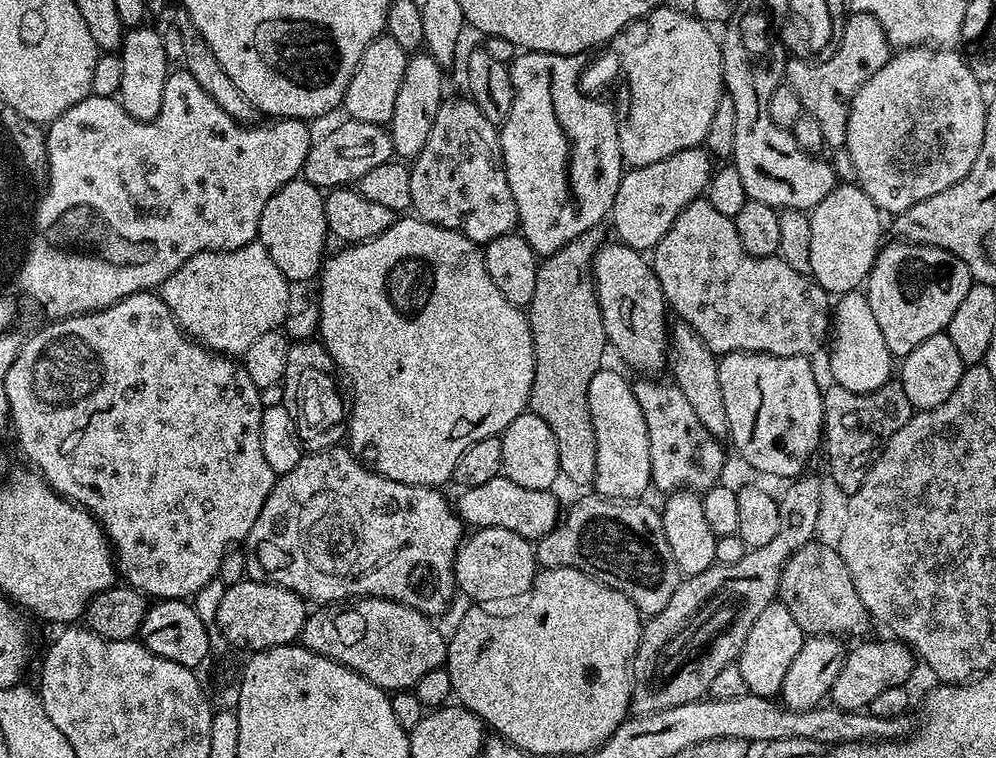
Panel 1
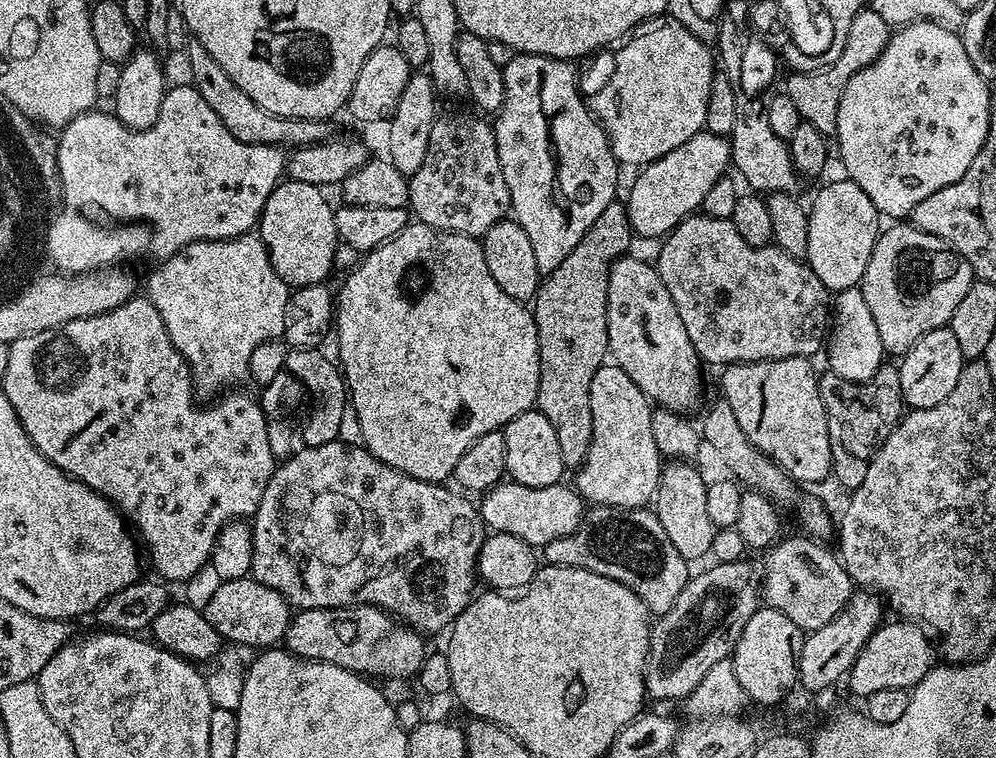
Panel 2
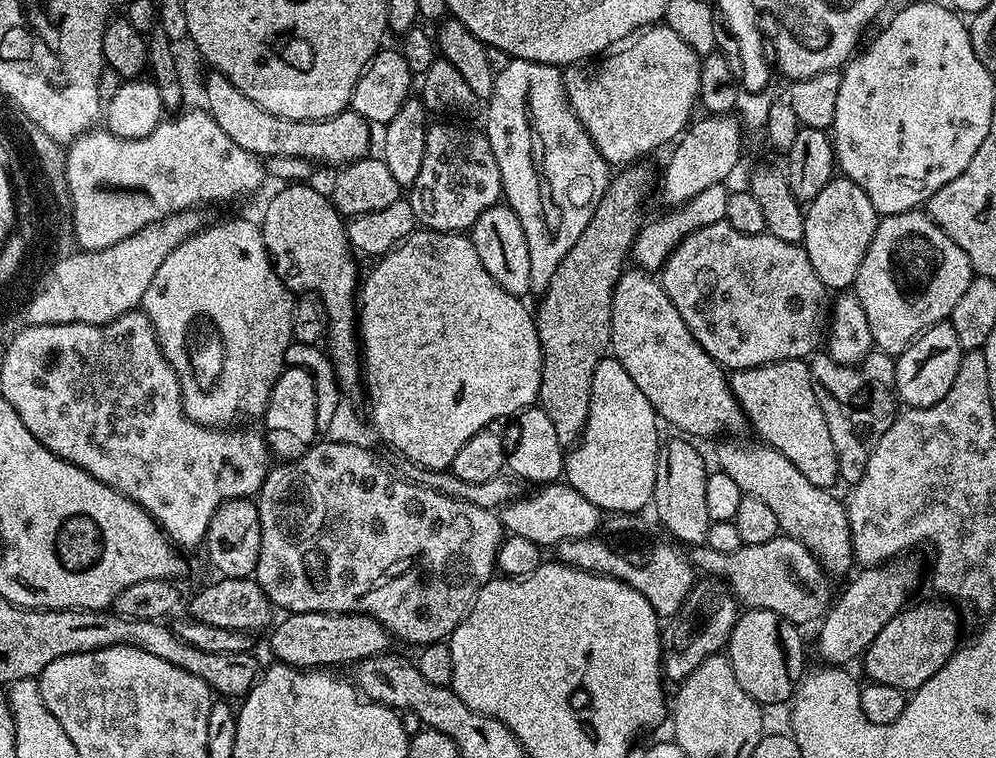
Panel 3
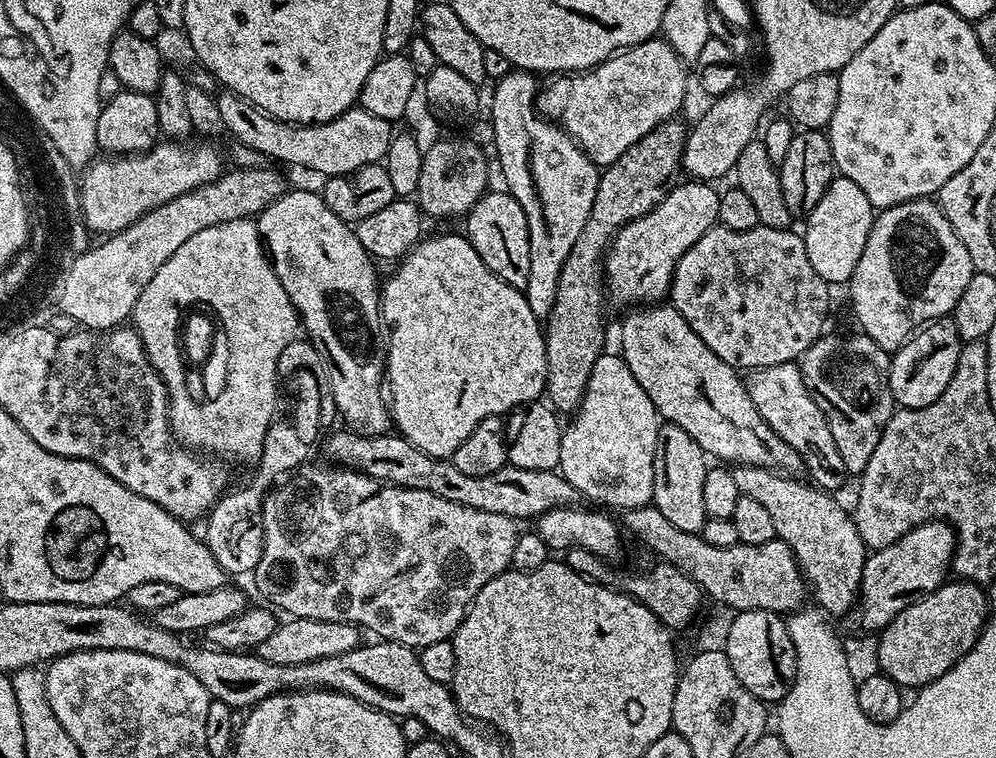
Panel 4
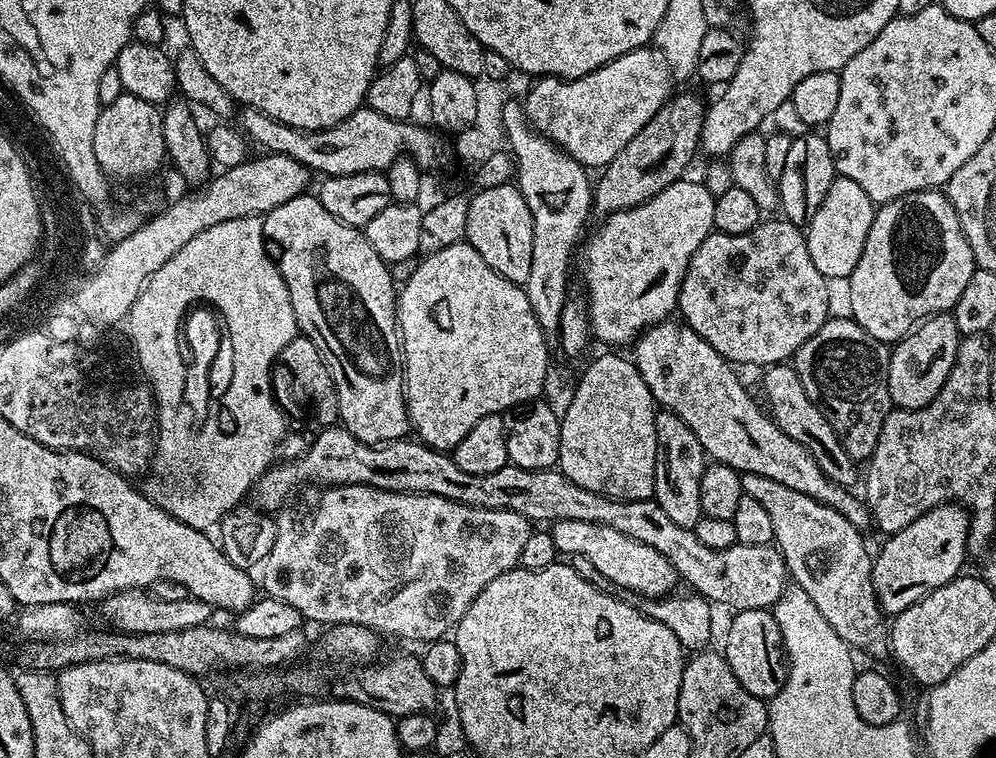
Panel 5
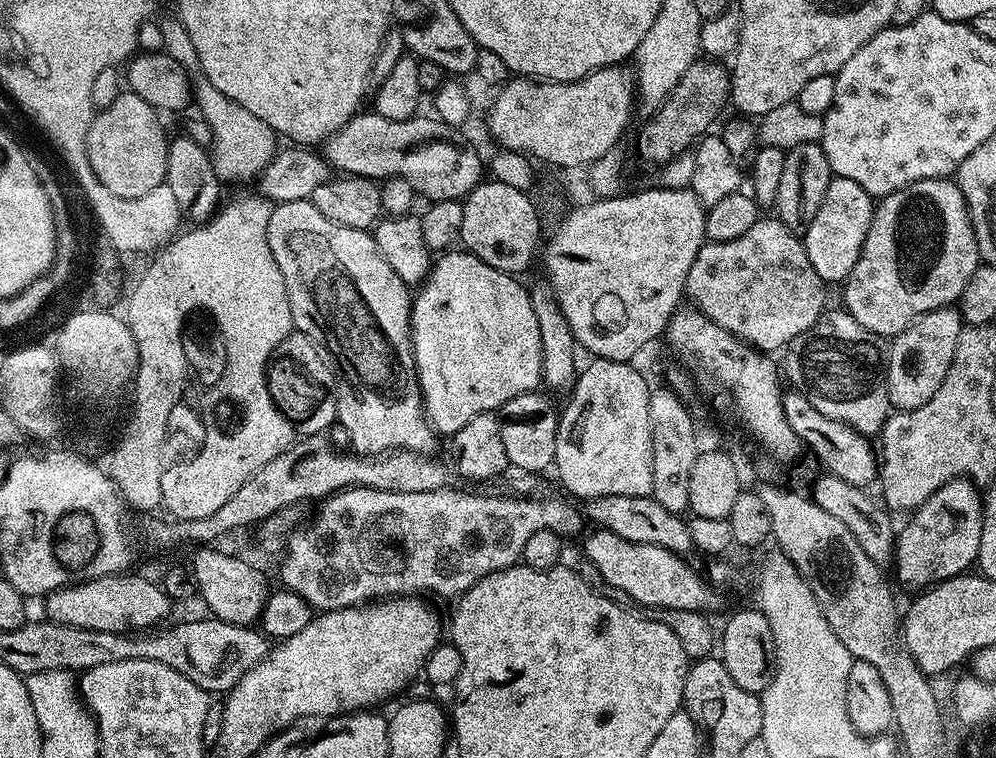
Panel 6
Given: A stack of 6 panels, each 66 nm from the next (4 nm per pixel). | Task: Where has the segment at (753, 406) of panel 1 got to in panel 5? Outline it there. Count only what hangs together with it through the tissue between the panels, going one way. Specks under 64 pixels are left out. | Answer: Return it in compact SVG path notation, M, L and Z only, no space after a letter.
M791 363L774 364L765 367L763 372L764 396L768 399L766 408L772 421L783 432L790 434L790 438L794 438L794 442L802 442L802 446L806 446L806 450L812 455L814 462L818 462L824 476L845 486L852 486L855 480L857 483L857 465L840 445L840 440L830 426L827 416L822 414L822 410L818 410L818 406L814 406L814 402L810 402L810 398L806 398L806 394L802 390L802 382Z

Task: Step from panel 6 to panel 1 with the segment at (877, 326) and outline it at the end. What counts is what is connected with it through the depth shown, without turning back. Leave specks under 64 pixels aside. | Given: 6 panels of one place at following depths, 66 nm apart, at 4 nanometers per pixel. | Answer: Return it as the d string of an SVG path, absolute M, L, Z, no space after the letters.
M901 239L895 243L885 243L876 255L866 281L866 295L870 311L882 330L882 338L886 338L886 346L892 351L893 357L903 358L910 354L910 350L914 350L914 346L922 346L926 338L934 338L934 334L947 329L950 318L954 318L954 310L958 310L962 298L966 298L966 290L970 290L974 281L966 262L946 250L925 244L910 244Z

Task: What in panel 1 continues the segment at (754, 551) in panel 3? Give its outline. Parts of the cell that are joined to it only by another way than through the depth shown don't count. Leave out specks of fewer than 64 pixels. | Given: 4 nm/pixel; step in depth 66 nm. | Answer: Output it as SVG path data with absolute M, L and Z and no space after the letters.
M813 542L802 546L784 563L780 575L779 603L794 614L794 622L805 634L813 636L848 636L863 637L870 625L868 611L862 606L862 598L858 598L858 590L854 590L854 582L850 578L850 570L846 570L846 562L842 562L839 551L828 544Z

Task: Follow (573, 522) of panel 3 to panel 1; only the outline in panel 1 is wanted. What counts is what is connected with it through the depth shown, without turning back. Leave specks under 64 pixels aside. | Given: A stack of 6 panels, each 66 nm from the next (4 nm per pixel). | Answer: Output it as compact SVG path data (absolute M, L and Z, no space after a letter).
M503 474L490 478L482 486L463 489L460 497L454 500L454 508L465 525L473 529L501 528L514 530L522 538L530 541L541 540L560 521L562 504L556 501L555 491L526 490L526 486L518 486L518 482L510 482L510 478Z

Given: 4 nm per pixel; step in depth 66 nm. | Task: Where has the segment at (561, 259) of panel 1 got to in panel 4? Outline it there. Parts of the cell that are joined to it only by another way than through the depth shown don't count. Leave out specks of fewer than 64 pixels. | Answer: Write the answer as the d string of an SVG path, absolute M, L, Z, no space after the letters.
M679 119L665 120L646 138L634 142L618 162L607 165L601 171L598 190L594 194L594 206L590 206L590 218L578 234L562 274L558 278L558 298L543 325L548 382L546 400L557 413L575 413L586 394L590 382L590 370L605 351L604 348L604 300L606 304L606 281L604 257L609 251L612 237L626 225L642 218L658 202L668 197L676 175L681 175L684 162L684 142L688 128L679 124Z

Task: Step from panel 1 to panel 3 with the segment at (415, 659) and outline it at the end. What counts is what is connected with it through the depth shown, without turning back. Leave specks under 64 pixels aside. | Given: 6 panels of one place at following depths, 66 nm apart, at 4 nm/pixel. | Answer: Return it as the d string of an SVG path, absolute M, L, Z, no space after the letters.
M294 612L271 629L272 652L281 664L305 670L324 670L328 664L355 666L371 656L389 651L390 634L379 622L357 612Z

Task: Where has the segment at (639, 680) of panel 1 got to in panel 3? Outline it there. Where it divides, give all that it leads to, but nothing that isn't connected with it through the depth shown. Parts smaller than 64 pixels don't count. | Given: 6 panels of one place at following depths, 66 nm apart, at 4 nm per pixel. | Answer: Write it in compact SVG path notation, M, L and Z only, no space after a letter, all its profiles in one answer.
M704 578L693 584L686 602L663 625L660 634L660 667L663 675L669 681L679 682L694 674L694 670L698 670L706 658L717 655L727 645L737 615L738 601L727 583Z

